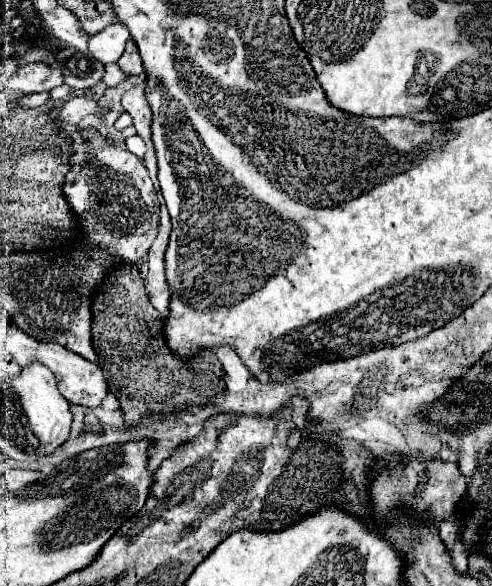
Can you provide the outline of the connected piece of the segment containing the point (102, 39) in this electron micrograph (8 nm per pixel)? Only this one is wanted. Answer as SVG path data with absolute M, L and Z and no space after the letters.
M115 23L89 39L89 51L101 63L115 63L125 49L125 41L129 39L129 29L123 23Z

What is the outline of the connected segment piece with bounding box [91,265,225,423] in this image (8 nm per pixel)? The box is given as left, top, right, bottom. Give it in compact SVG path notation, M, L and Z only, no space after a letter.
M123 265L123 269L113 269L107 275L107 281L103 281L99 293L95 293L91 301L91 313L95 313L95 321L91 321L95 353L99 357L99 365L105 373L111 393L123 407L127 423L139 423L141 417L159 415L163 411L179 411L191 405L205 405L211 397L225 393L223 369L215 353L201 353L199 357L195 357L195 361L183 363L179 361L179 357L175 357L175 353L171 353L171 349L167 349L167 343L163 339L163 319L145 293L143 277L137 265Z

